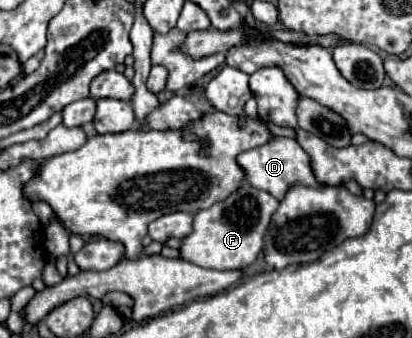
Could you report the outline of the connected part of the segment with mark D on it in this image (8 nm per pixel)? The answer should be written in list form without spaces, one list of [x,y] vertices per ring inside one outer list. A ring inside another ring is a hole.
[[[275,137],[269,143],[255,147],[247,153],[241,153],[237,157],[239,165],[245,171],[245,179],[251,187],[255,189],[263,189],[267,193],[271,193],[273,197],[277,197],[279,201],[287,195],[291,185],[307,185],[307,187],[325,187],[323,183],[319,183],[315,179],[313,167],[311,167],[311,157],[303,151],[303,147],[299,147],[299,143],[295,143],[295,139],[287,139],[287,137]]]

